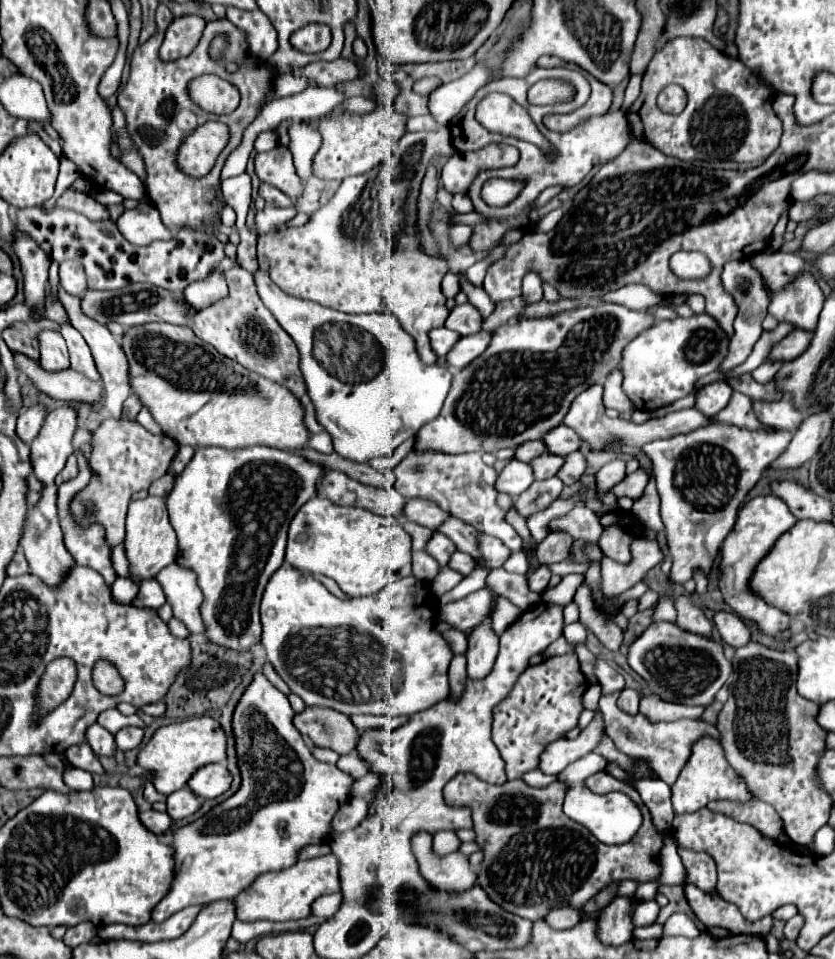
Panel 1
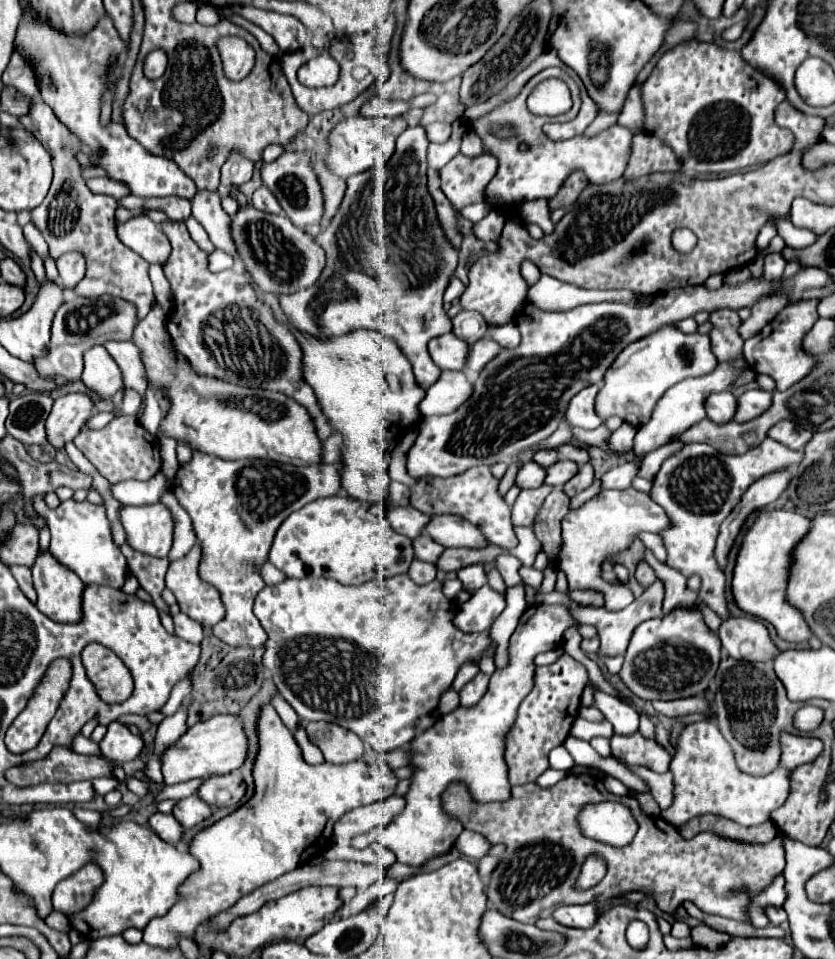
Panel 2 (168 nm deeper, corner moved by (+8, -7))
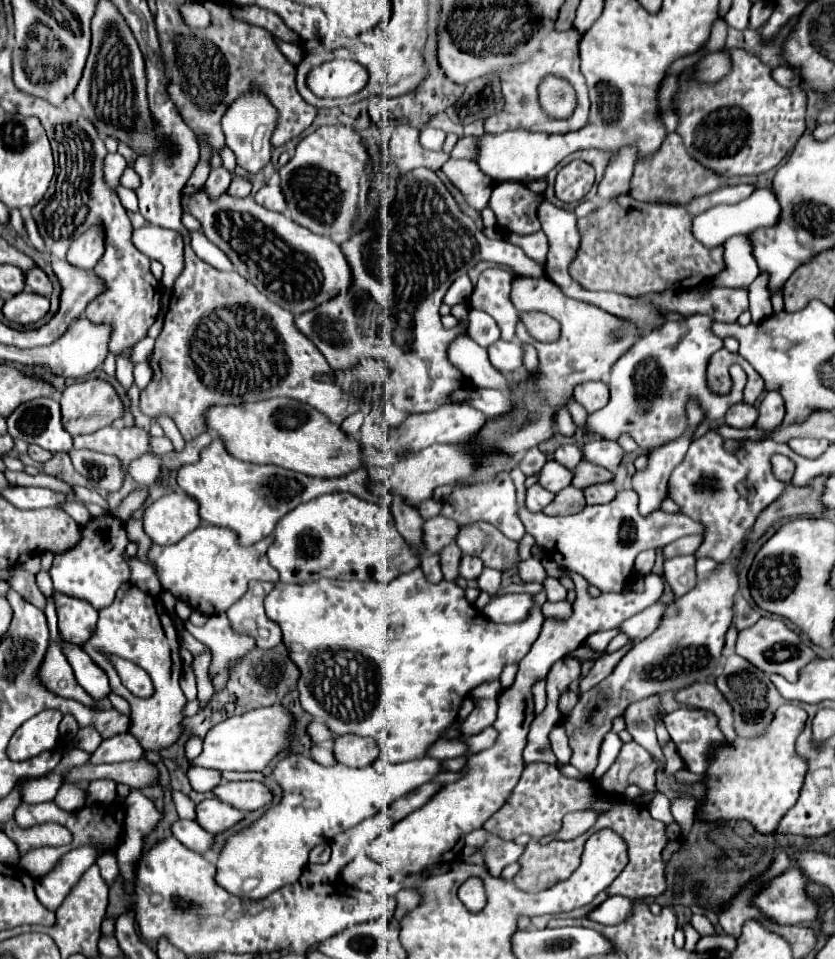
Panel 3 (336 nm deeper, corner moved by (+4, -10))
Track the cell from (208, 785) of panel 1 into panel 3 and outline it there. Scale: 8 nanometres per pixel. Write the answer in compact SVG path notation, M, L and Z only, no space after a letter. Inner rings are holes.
M258 781L220 783L218 787L212 789L212 793L240 811L254 811L272 801L272 793L268 791L268 787Z

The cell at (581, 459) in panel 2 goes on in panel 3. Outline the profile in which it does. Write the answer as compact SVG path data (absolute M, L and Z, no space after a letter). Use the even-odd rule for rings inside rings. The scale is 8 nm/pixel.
M592 439L590 443L586 443L582 447L582 453L584 453L586 461L590 461L594 465L602 465L608 471L616 471L618 463L624 455L622 447L616 441L610 441L610 439L602 439L602 441Z

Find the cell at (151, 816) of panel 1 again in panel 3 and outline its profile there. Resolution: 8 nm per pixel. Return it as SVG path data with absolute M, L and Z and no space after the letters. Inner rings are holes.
M178 819L172 823L172 835L188 849L196 851L196 853L204 853L210 845L212 845L212 835L208 831L204 831L196 821L186 821L186 819Z

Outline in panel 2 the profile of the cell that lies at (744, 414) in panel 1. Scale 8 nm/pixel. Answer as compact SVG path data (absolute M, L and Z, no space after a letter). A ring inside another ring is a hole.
M754 388L754 390L746 390L740 398L738 398L738 412L734 416L736 422L748 422L754 420L756 416L760 416L762 412L766 412L772 406L772 392L766 392L762 388Z

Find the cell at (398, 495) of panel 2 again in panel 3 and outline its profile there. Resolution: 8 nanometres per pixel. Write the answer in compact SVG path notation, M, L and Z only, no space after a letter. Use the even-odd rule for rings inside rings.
M428 499L426 503L418 505L416 509L420 511L420 515L422 515L424 519L428 519L428 517L434 517L434 515L438 515L438 513L440 513L440 503L438 503L436 499Z

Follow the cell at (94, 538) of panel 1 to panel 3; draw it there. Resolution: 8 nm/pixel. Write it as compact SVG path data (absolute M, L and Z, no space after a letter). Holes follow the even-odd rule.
M76 487L74 491L80 499L88 499L92 503L98 503L104 509L104 515L92 517L90 521L80 525L82 539L78 541L78 547L70 547L70 551L62 551L62 553L54 555L50 575L52 575L56 591L72 595L72 597L86 599L96 609L102 609L102 607L108 607L114 601L118 587L122 583L130 581L130 565L122 557L124 549L128 545L124 521L120 521L120 517L116 517L112 513L106 499L98 491L86 489L86 487Z

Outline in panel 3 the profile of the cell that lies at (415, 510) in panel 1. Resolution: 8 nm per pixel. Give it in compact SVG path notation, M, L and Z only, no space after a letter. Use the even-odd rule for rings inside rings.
M478 521L478 523L462 525L458 531L456 545L462 549L462 553L476 555L484 561L486 567L492 567L498 571L514 569L518 563L516 559L518 543L506 539L490 523Z

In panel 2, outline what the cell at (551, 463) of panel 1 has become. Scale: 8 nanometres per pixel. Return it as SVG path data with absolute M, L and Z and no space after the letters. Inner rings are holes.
M558 460L558 464L554 464L554 468L546 470L546 484L564 486L572 476L576 476L576 472L578 472L578 464L570 462L570 460Z

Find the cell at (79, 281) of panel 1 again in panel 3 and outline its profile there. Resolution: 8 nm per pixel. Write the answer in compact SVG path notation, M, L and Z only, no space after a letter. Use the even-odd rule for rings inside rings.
M90 227L70 245L66 253L66 261L74 263L74 267L82 267L84 271L92 271L98 259L104 253L104 233L96 227Z

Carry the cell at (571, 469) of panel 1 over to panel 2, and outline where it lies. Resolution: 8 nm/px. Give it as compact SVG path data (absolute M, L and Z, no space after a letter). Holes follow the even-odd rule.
M582 464L580 470L578 470L578 476L574 476L572 480L568 480L568 482L564 484L564 492L566 492L568 496L576 496L576 494L580 494L582 490L590 488L592 482L594 482L594 468L592 468L590 464Z

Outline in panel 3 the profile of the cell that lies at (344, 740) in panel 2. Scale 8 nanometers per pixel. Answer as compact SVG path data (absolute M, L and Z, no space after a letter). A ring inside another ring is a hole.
M334 735L334 757L348 767L366 767L380 755L378 745L370 737Z

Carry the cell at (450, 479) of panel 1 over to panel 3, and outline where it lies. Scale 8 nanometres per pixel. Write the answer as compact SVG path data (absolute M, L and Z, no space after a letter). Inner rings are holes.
M498 473L494 479L470 487L458 487L454 489L444 501L442 501L442 511L440 515L454 519L460 525L474 523L474 521L488 521L492 523L498 531L502 531L508 539L520 541L524 537L524 527L522 521L518 519L518 503L516 503L516 491L514 483L508 473Z

